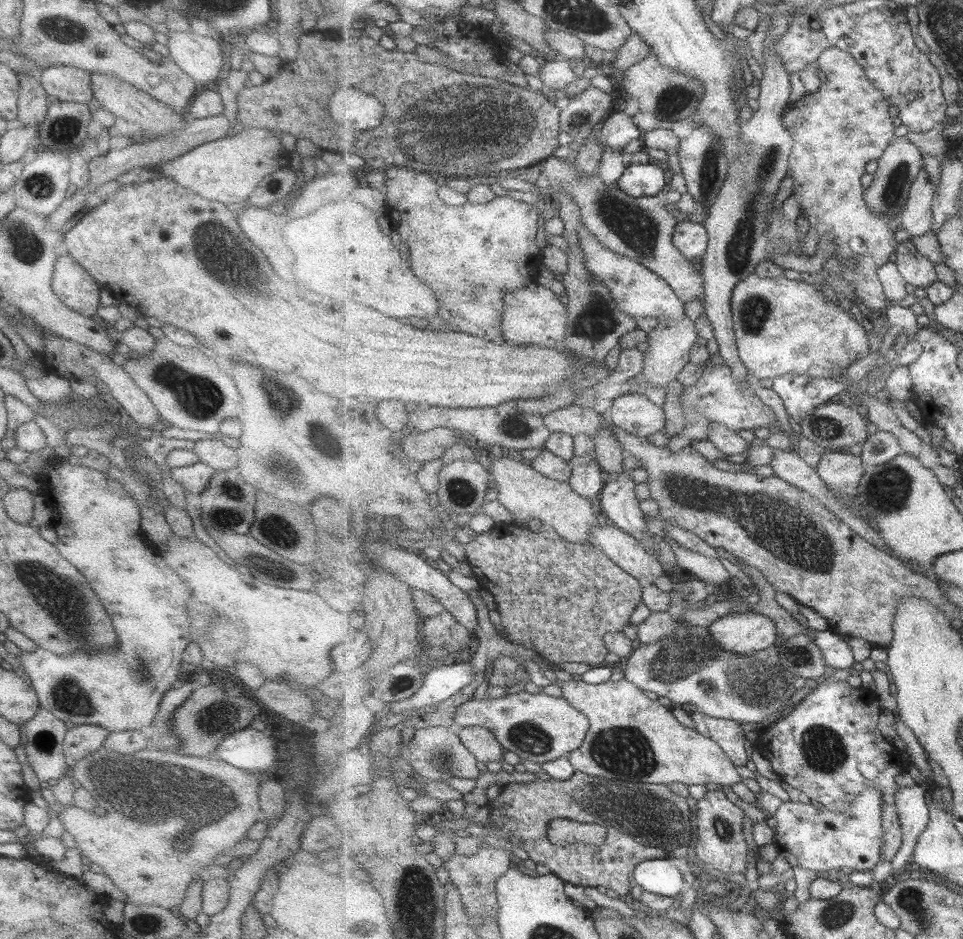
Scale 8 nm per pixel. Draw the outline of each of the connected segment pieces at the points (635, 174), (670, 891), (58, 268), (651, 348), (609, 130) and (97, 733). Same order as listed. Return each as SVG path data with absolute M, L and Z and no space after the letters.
M632 164L624 169L624 173L617 184L623 191L637 199L652 197L659 194L667 184L664 164Z
M671 859L646 860L636 866L633 883L638 883L644 891L667 897L681 894L685 884L683 874L675 868Z
M66 252L53 264L50 287L63 305L81 315L93 316L99 308L100 284Z
M689 316L679 320L663 319L658 321L647 333L648 348L645 353L645 369L642 373L645 375L645 382L651 386L667 388L669 383L677 379L679 374L692 363L691 348L699 340L696 321L691 320Z
M616 108L605 121L599 142L604 148L625 148L631 140L642 139L643 134L631 115Z
M90 724L73 725L72 728L66 730L63 744L62 754L65 764L69 768L75 766L75 763L93 751L102 747L103 740L107 738L110 732L107 729Z

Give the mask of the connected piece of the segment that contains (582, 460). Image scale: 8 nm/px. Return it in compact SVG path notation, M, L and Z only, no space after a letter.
M583 455L572 458L572 476L570 485L577 494L593 499L599 496L605 488L606 482L603 480L605 470L599 464L596 456Z

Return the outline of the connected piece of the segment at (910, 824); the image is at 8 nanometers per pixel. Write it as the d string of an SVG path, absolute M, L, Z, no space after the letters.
M914 784L899 788L896 794L897 810L901 816L901 828L904 837L902 847L892 860L893 875L902 876L907 860L912 859L919 838L926 832L930 820L927 791L923 786Z

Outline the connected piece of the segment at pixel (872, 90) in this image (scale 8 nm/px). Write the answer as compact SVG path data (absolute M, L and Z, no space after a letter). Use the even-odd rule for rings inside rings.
M830 45L821 53L817 64L826 75L826 85L814 94L790 103L788 110L784 112L784 126L796 143L790 157L791 176L794 179L793 193L801 204L802 214L810 228L817 231L818 239L829 238L829 242L837 244L835 255L827 257L825 261L825 272L837 274L849 284L853 284L855 296L862 301L865 311L887 308L890 300L885 294L878 270L894 258L898 243L895 240L895 231L889 228L888 220L870 210L868 202L865 201L866 189L861 184L861 178L867 174L865 166L871 160L878 161L883 157L891 145L891 140L895 138L896 126L894 118L889 114L892 104L884 96L884 92L872 84L868 73L851 53ZM851 257L857 262L855 268L843 264L845 259Z

